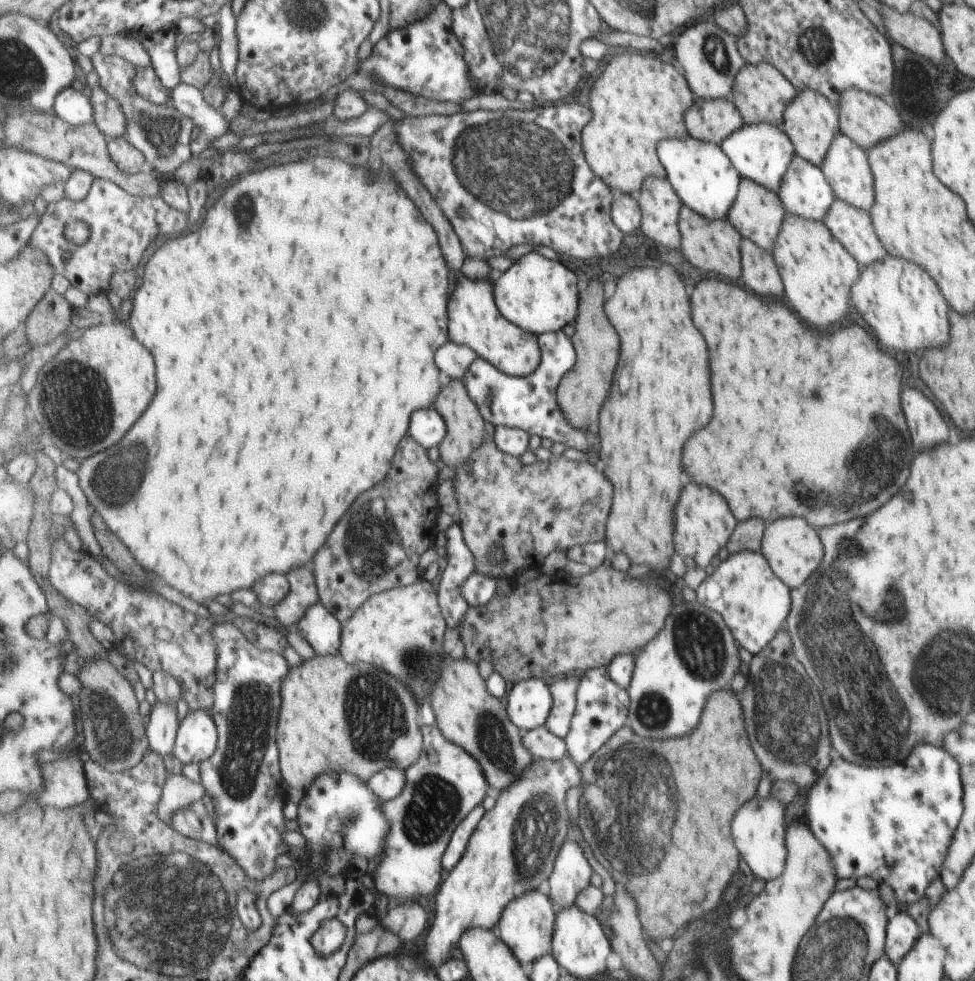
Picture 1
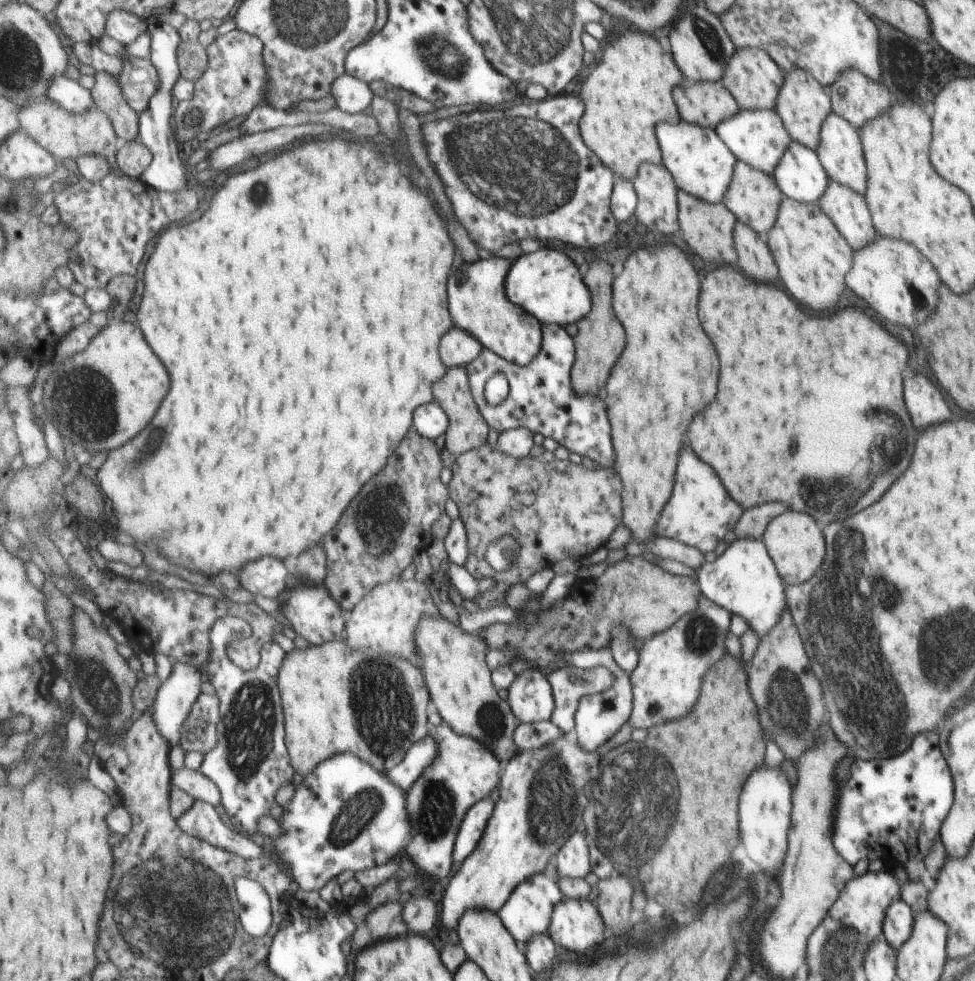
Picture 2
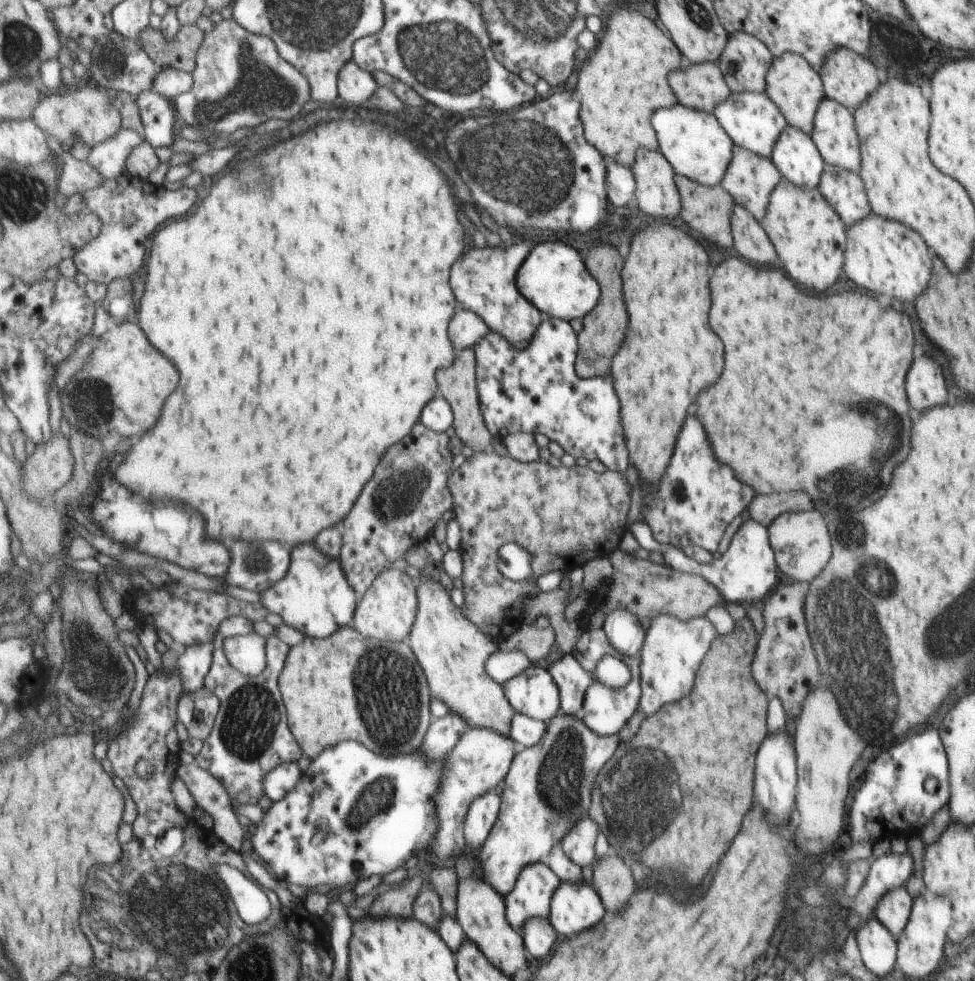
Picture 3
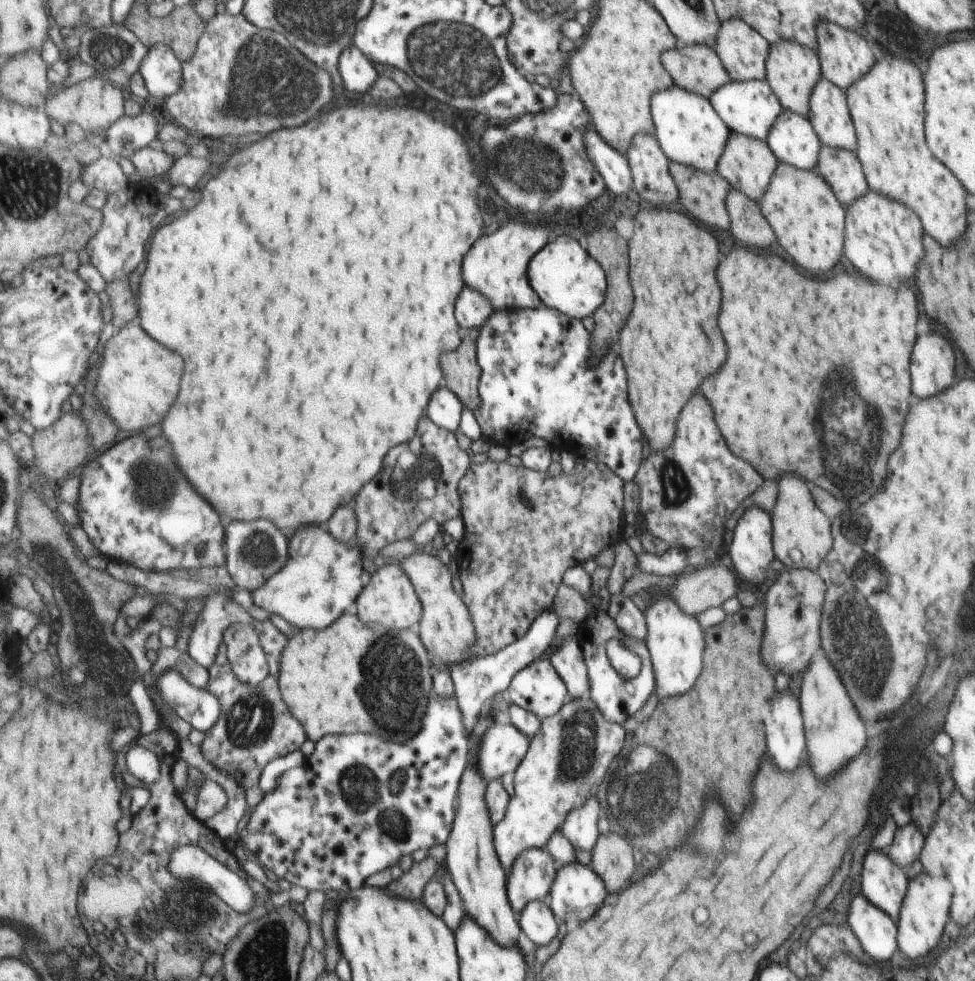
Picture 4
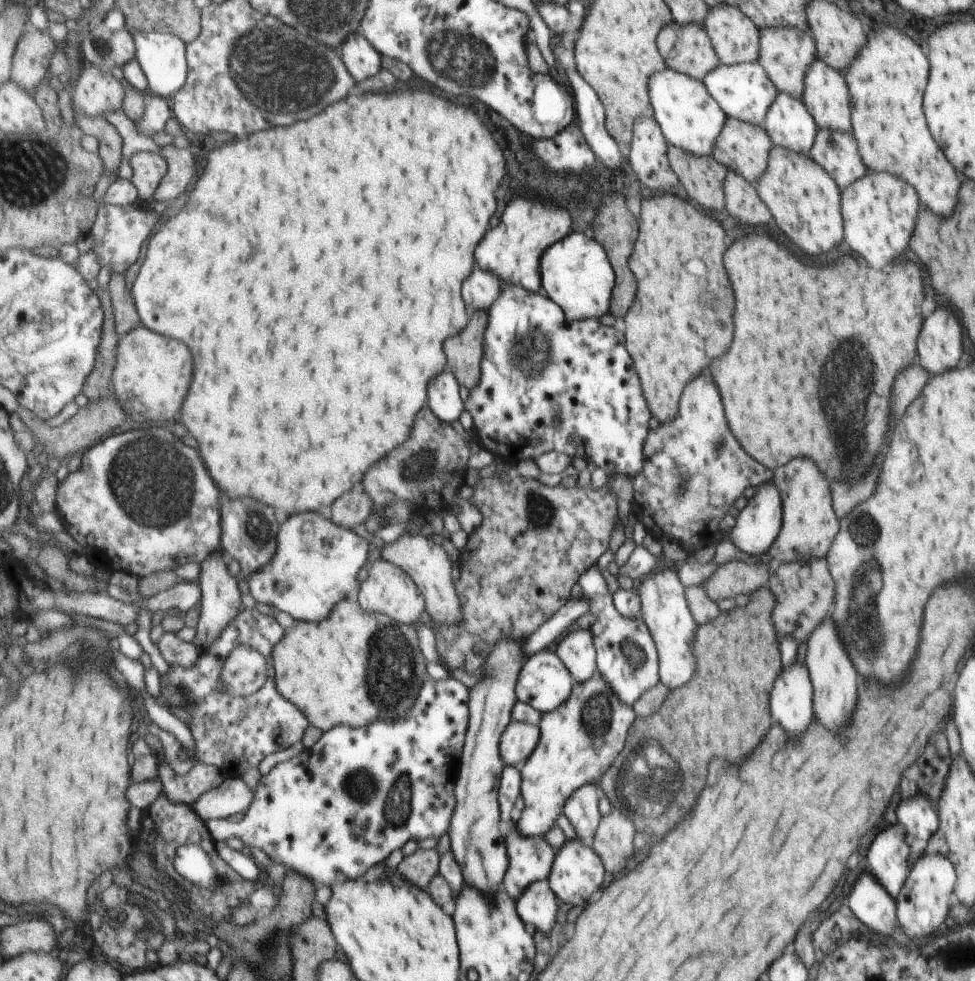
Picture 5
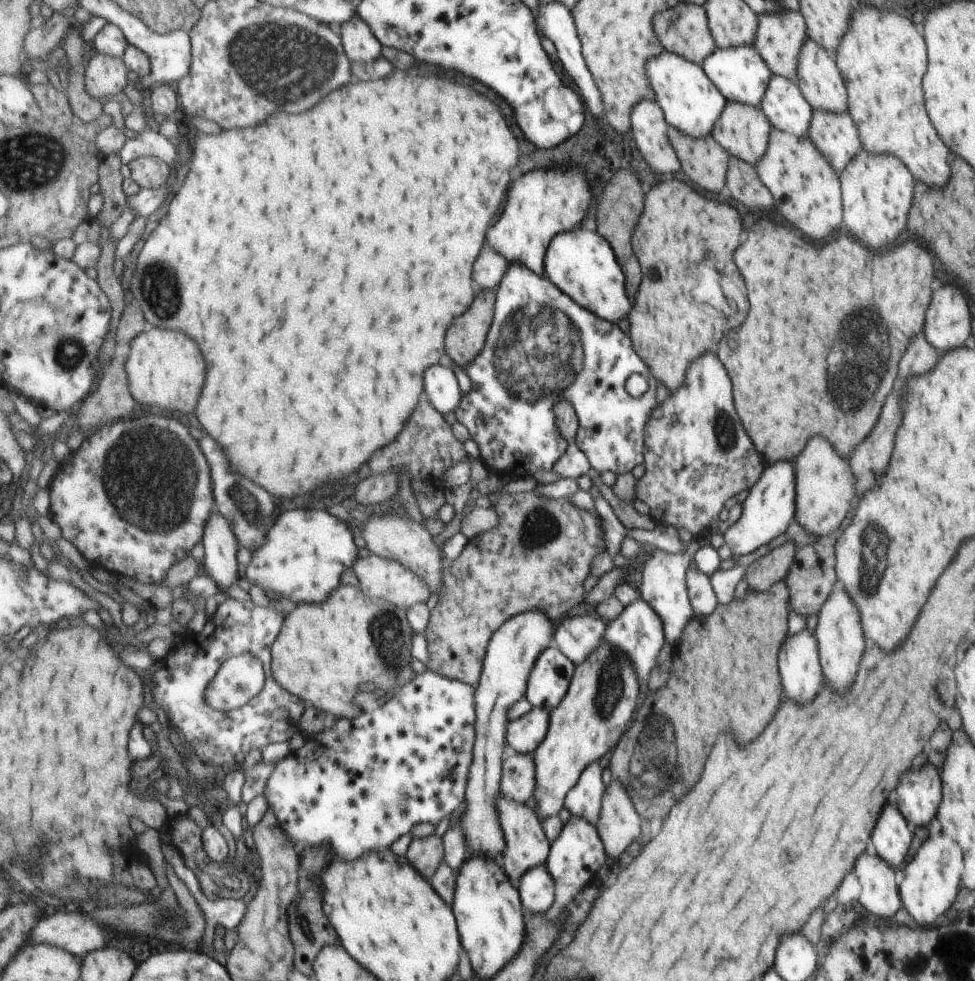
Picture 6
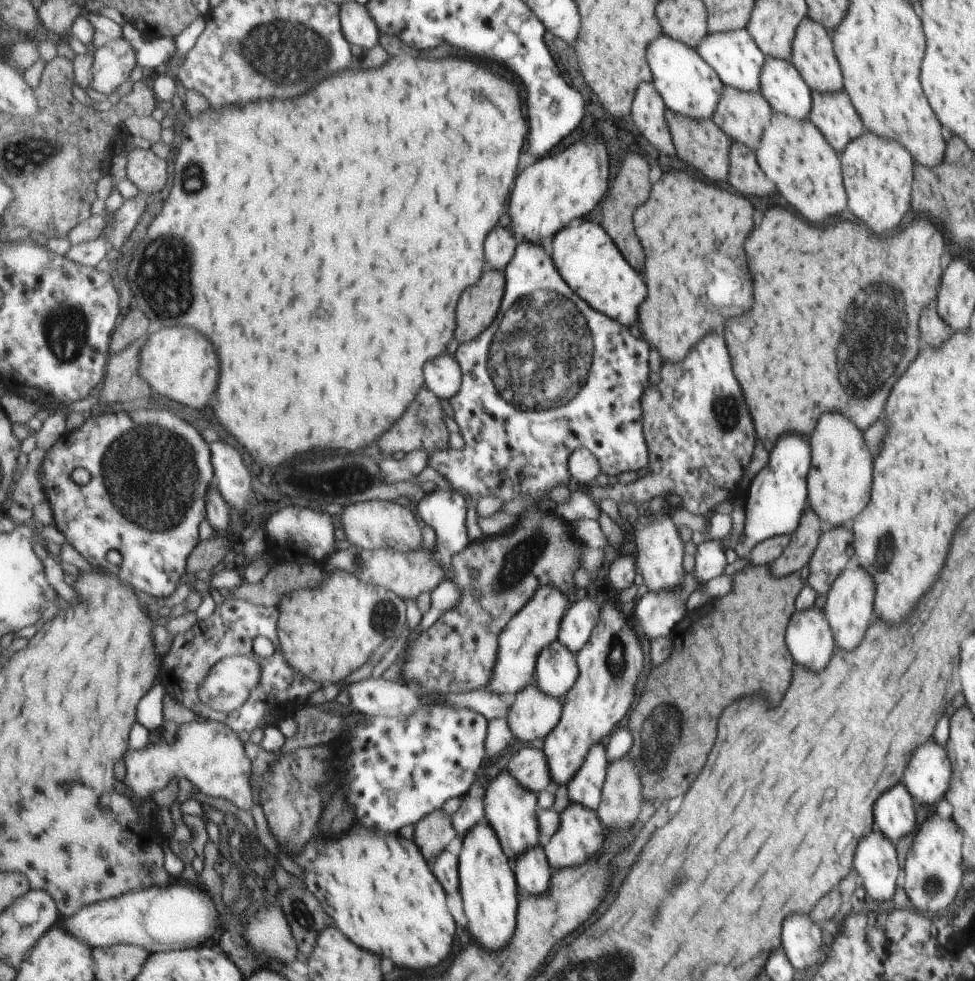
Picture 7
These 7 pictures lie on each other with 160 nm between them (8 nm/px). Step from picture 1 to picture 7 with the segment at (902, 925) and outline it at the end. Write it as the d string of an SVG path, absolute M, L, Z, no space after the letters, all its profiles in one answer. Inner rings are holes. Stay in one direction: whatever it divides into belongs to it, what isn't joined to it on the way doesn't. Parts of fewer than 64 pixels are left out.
M899 782L893 790L881 794L881 802L877 802L877 830L895 844L897 838L913 830L915 808L909 791Z

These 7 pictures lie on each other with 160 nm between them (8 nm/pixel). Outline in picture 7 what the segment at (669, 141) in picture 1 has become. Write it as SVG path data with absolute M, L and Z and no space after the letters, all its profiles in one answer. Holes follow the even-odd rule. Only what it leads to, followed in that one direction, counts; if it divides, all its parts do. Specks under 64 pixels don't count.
M661 34L649 42L648 61L651 70L651 83L669 107L669 110L692 119L712 116L713 109L721 96L723 83L716 71L689 45Z

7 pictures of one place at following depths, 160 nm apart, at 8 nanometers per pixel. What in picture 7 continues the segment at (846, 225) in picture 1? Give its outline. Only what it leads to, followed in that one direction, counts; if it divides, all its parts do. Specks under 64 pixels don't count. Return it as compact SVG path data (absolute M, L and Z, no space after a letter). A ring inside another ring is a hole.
M843 89L826 93L813 91L812 112L808 119L837 152L864 131Z

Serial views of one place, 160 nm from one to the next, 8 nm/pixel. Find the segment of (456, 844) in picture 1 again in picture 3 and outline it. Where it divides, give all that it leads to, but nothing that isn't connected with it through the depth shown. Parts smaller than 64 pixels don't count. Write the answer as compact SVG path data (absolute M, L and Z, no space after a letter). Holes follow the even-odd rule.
M495 791L482 794L473 801L463 824L464 848L473 854L482 848L497 822L501 805L502 796Z

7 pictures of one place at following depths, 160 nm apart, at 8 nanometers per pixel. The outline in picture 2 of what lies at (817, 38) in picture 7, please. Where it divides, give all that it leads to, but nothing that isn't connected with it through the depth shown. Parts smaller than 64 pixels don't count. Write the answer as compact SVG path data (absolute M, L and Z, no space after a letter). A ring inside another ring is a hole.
M831 113L824 118L819 129L819 140L814 148L817 158L829 180L838 182L840 185L849 187L851 190L864 194L865 188L865 165L861 156L860 136L857 136L857 127L853 126L841 115Z

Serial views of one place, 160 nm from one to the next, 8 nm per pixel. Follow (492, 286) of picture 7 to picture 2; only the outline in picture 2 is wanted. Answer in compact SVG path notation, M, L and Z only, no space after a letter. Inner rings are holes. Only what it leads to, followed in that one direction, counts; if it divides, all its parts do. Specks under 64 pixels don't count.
M456 366L448 369L448 373L440 378L434 386L434 398L442 404L450 418L450 425L446 432L446 448L456 457L470 450L479 448L487 442L489 423L481 414L480 407L472 393L467 366Z

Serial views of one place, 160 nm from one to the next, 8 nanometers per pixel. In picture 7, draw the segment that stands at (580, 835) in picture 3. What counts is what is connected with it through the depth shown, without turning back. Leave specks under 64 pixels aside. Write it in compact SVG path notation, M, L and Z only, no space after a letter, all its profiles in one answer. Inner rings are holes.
M605 741L592 746L584 765L581 766L573 780L568 782L569 802L598 810L610 765L605 748Z

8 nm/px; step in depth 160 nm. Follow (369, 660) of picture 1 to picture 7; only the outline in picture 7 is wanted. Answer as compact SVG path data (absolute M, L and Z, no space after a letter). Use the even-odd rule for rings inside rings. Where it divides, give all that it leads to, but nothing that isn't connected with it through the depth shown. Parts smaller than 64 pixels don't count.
M426 524L423 532L422 547L414 551L397 550L393 547L369 550L351 545L335 552L331 558L323 562L324 569L329 573L334 570L346 570L356 574L362 581L375 583L395 591L403 600L417 599L424 592L433 592L445 578L447 566L442 562L440 552L436 548L437 539L431 524Z

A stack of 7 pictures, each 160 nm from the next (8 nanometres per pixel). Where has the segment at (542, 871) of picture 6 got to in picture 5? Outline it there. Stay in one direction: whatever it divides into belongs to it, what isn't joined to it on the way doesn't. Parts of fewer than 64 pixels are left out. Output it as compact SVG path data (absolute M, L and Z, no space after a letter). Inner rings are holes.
M548 880L534 882L524 893L516 900L520 917L525 924L532 924L535 930L541 932L549 932L555 926L557 920L557 912L559 912L559 904L557 904L558 896L552 891Z

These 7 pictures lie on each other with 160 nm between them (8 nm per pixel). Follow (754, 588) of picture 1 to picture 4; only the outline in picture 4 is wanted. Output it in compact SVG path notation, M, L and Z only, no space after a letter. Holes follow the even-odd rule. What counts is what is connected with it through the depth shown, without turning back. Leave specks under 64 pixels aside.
M757 506L742 510L740 515L732 522L731 530L733 532L730 534L730 544L729 548L727 548L727 555L730 558L734 570L733 574L735 574L736 579L759 585L767 580L767 574L765 574L763 570L767 570L767 566L769 566L769 562L771 562L771 558L773 558L773 552L771 552L771 522L772 520L769 520L767 512L761 510L761 508L757 508ZM669 548L661 556L642 551L639 555L638 571L657 576L677 575L687 566L685 550Z

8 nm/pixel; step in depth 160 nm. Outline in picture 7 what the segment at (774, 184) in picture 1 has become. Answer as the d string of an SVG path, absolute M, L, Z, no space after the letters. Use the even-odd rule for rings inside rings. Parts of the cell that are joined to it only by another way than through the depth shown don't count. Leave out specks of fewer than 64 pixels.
M745 28L707 33L695 49L697 54L716 71L724 86L742 91L759 91L760 70L767 58Z

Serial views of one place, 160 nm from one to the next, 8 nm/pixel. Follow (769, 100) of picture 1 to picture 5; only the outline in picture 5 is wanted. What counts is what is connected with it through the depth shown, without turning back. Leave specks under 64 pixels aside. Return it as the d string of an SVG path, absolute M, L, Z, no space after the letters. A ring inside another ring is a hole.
M709 7L701 25L715 48L719 64L750 63L759 57L759 28L737 7Z

